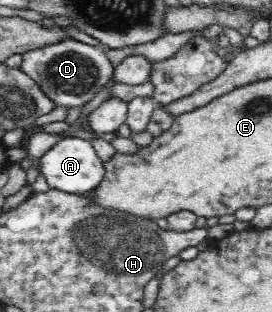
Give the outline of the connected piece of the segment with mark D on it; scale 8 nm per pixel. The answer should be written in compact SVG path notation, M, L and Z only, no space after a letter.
M66 37L57 43L21 53L23 62L19 69L31 77L56 106L82 108L114 79L115 68L107 56L107 51L105 46L90 45Z

